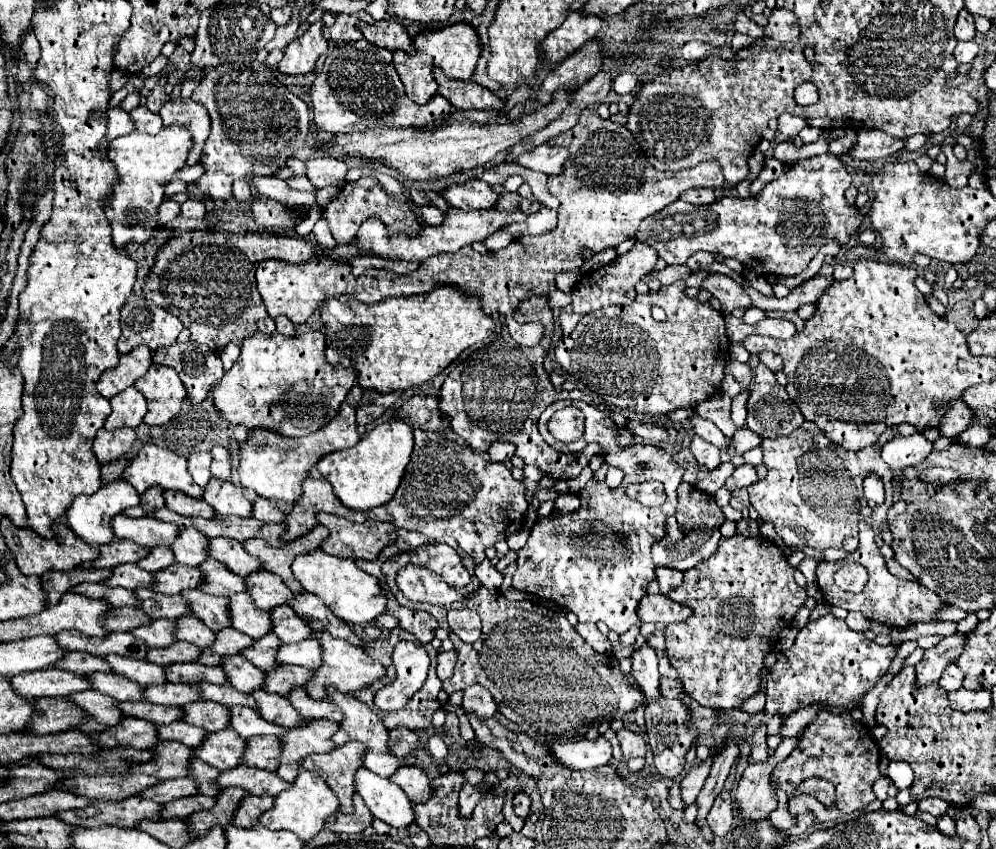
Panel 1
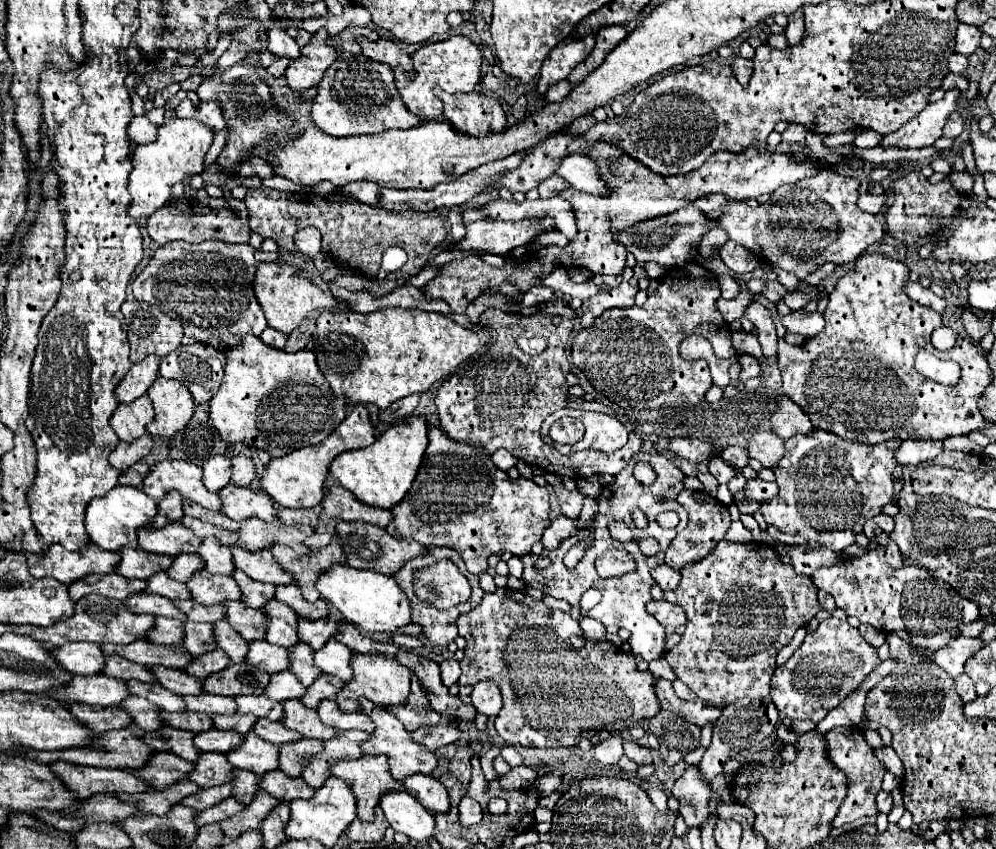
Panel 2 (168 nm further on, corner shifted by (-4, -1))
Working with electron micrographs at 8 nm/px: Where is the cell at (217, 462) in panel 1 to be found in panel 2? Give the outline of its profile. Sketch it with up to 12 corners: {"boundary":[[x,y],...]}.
{"boundary":[[231,457],[231,483],[249,485],[255,477],[251,457]]}

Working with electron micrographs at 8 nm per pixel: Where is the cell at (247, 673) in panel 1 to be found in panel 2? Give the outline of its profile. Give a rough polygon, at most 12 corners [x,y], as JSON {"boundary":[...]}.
{"boundary":[[291,671],[271,675],[263,695],[297,699],[305,687]]}

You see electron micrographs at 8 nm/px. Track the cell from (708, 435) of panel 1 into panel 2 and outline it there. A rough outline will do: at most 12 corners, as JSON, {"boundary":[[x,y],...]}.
{"boundary":[[727,445],[719,457],[731,465],[745,467],[747,455],[739,445]]}

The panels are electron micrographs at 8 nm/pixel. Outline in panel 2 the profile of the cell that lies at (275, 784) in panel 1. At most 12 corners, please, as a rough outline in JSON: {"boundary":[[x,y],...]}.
{"boundary":[[279,769],[261,775],[259,787],[271,797],[309,799],[313,787]]}

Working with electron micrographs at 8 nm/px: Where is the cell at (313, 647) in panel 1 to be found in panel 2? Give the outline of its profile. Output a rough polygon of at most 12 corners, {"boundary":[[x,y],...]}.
{"boundary":[[329,639],[313,653],[313,663],[323,673],[345,681],[353,651]]}

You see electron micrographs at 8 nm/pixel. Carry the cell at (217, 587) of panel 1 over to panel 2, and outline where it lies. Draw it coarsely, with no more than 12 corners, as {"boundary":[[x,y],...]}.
{"boundary":[[241,569],[231,577],[247,607],[261,609],[273,599],[275,585],[253,581]]}

